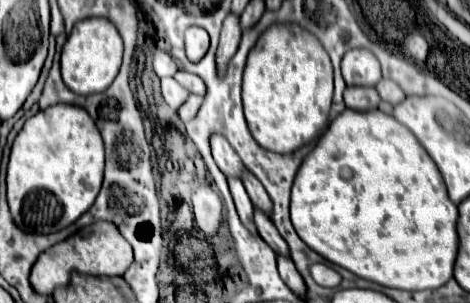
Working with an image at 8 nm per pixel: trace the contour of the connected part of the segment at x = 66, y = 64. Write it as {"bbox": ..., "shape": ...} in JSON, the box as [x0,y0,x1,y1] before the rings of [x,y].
{"bbox":[61,17,123,95],"shape":[[[91,17],[77,21],[71,35],[67,37],[67,43],[63,45],[61,53],[61,77],[63,83],[79,95],[91,95],[105,91],[121,67],[121,55],[123,55],[123,41],[115,29],[113,23],[101,17]]]}

